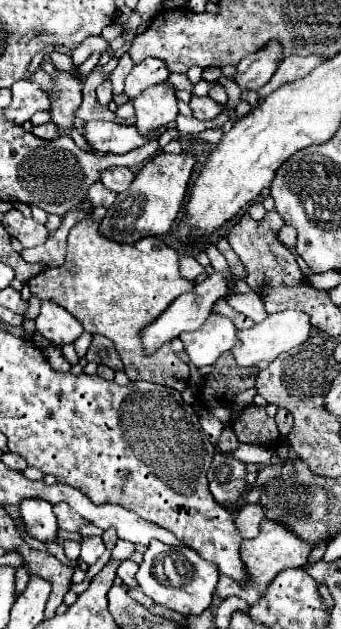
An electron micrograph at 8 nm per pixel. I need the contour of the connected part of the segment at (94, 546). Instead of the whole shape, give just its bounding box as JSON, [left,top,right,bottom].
[81,536,105,566]

